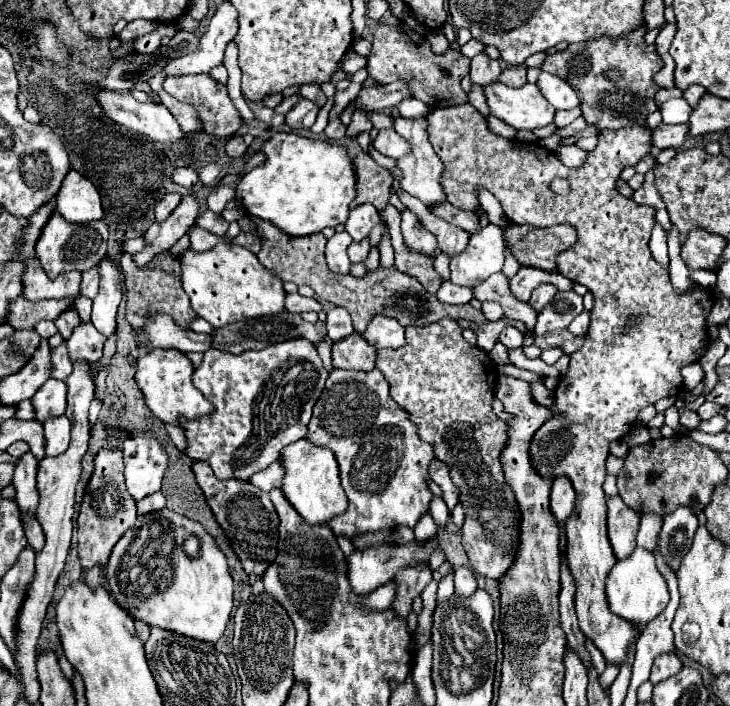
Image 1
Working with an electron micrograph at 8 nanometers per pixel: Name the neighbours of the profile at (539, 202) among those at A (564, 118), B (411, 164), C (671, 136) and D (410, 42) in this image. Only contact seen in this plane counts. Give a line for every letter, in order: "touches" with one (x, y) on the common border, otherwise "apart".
A: apart
B: touches (438, 158)
C: touches (651, 140)
D: touches (448, 105)

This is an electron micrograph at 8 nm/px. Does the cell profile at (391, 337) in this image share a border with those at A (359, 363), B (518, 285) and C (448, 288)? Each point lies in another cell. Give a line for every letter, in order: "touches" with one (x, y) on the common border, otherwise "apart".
A: touches (367, 342)
B: apart
C: apart

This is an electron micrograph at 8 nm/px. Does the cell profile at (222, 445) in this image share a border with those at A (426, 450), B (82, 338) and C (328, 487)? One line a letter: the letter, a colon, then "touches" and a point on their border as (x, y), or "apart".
A: touches (315, 404)
B: apart
C: touches (290, 443)

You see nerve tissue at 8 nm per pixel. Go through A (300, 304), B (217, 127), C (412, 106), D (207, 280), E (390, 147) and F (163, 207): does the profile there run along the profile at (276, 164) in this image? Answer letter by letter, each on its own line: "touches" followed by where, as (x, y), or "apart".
A: apart
B: apart
C: apart
D: apart
E: apart
F: apart

